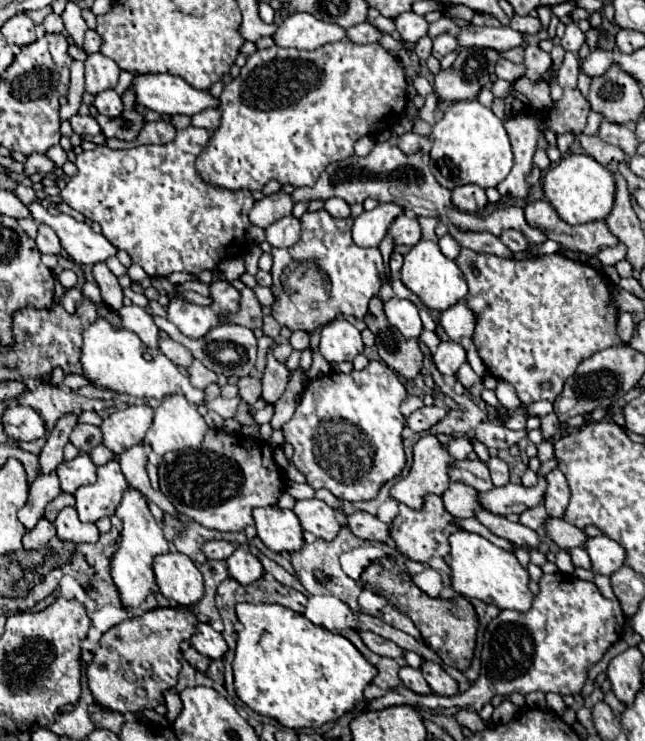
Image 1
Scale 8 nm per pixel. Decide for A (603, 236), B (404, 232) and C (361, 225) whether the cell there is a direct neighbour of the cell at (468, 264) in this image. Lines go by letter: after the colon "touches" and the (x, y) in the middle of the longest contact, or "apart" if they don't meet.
A: touches (567, 257)
B: apart
C: apart

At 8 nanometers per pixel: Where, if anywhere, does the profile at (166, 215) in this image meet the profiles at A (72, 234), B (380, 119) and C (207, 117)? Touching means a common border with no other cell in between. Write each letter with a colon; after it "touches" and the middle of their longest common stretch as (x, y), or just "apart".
A: touches (109, 240)
B: touches (208, 181)
C: touches (202, 127)

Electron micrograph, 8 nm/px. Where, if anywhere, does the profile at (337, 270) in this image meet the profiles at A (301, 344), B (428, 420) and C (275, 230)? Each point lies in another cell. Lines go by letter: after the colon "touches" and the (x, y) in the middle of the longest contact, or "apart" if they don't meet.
A: touches (301, 330)
B: apart
C: touches (296, 241)

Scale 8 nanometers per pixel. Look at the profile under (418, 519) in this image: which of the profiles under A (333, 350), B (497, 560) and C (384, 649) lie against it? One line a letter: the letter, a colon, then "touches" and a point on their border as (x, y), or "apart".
A: apart
B: touches (449, 542)
C: apart

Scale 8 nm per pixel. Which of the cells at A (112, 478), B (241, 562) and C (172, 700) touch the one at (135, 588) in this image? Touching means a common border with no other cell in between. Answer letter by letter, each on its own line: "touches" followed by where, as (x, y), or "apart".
A: touches (121, 500)
B: apart
C: apart

